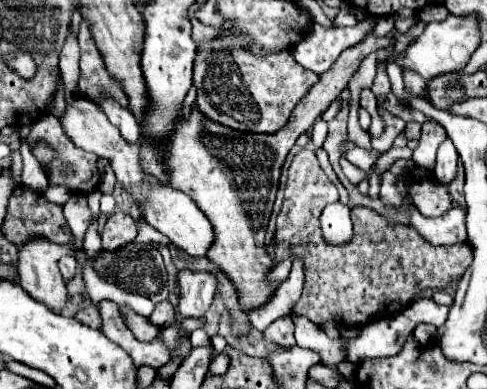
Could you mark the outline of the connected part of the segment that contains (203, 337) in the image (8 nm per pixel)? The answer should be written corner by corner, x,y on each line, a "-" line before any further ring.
195,329
191,335
189,335
189,341
191,341
191,349
195,347
205,347
209,343
209,335
205,333
205,329

